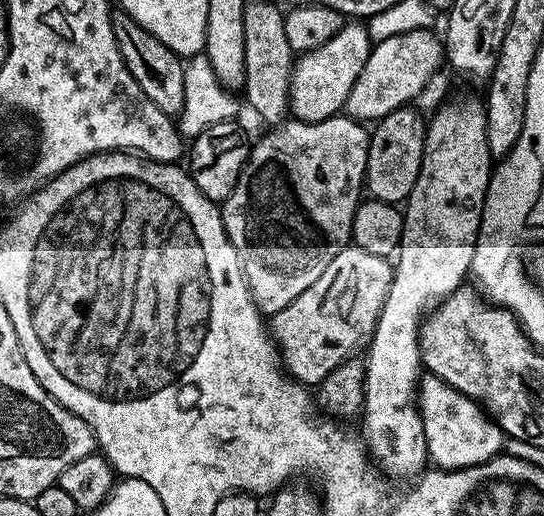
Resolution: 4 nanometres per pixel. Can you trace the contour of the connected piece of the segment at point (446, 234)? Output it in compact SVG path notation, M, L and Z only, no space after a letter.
M459 97L456 101L445 102L436 111L435 118L432 121L430 118L425 125L421 171L417 171L417 183L413 183L413 191L407 197L402 210L403 234L393 261L389 295L365 349L367 374L363 384L361 437L371 460L388 474L391 472L399 477L414 478L428 464L425 423L417 404L417 390L424 372L422 353L419 350L419 326L423 324L423 318L432 313L450 293L460 289L466 282L463 280L468 280L492 172L493 158L489 151L484 102L474 101L471 97Z

